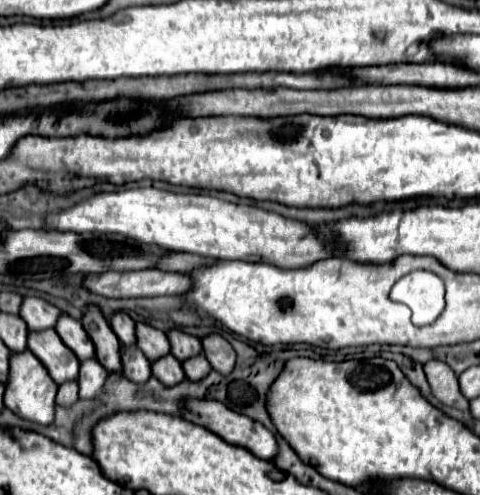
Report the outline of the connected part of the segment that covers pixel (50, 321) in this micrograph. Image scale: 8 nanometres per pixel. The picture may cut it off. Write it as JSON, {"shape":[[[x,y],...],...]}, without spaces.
{"shape":[[[24,297],[20,305],[20,317],[26,321],[30,331],[42,331],[56,325],[60,309],[40,297]]]}

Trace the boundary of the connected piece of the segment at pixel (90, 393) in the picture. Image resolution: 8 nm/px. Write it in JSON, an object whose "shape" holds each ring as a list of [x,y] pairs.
{"shape":[[[96,357],[80,361],[80,375],[78,375],[80,399],[94,399],[102,389],[104,381],[106,381],[106,369],[98,363]]]}

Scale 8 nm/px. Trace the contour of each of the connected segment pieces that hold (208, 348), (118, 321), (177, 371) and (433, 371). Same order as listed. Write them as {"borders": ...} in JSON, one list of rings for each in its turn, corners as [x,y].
{"borders":[[[[210,333],[210,335],[202,337],[200,343],[202,343],[202,353],[208,359],[208,363],[212,365],[212,369],[216,369],[222,375],[228,375],[234,369],[236,353],[222,335]]],[[[116,311],[110,317],[110,327],[118,335],[120,343],[124,343],[124,345],[134,345],[136,343],[136,323],[132,321],[132,317],[128,313]]],[[[164,355],[156,361],[152,361],[152,375],[160,379],[164,385],[174,385],[184,379],[184,371],[178,359],[174,355]]],[[[434,359],[424,365],[424,373],[436,399],[440,399],[444,405],[454,405],[454,401],[460,397],[458,377],[454,375],[454,371],[444,361]]]]}

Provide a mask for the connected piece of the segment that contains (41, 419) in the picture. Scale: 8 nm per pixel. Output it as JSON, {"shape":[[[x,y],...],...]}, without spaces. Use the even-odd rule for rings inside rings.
{"shape":[[[30,349],[10,355],[10,375],[4,387],[4,405],[16,415],[36,421],[40,425],[50,425],[54,421],[54,399],[58,385],[54,383],[54,379],[50,379],[46,367]]]}

